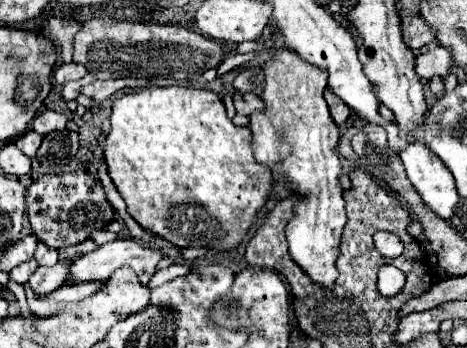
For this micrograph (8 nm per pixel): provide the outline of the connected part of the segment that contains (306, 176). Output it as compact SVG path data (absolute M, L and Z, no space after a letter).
M274 47L268 61L262 65L262 71L264 91L260 99L264 101L264 109L250 115L254 157L256 161L266 163L270 169L274 169L278 161L276 129L282 127L288 133L292 155L282 161L282 177L292 183L292 191L296 191L298 195L308 193L308 199L294 207L294 217L286 225L290 255L310 275L312 281L320 283L322 287L332 287L338 277L336 259L340 235L346 225L346 211L342 199L342 185L338 181L338 175L342 173L342 163L338 155L340 133L324 101L328 73L326 69L306 63L302 57L298 57L286 47Z

